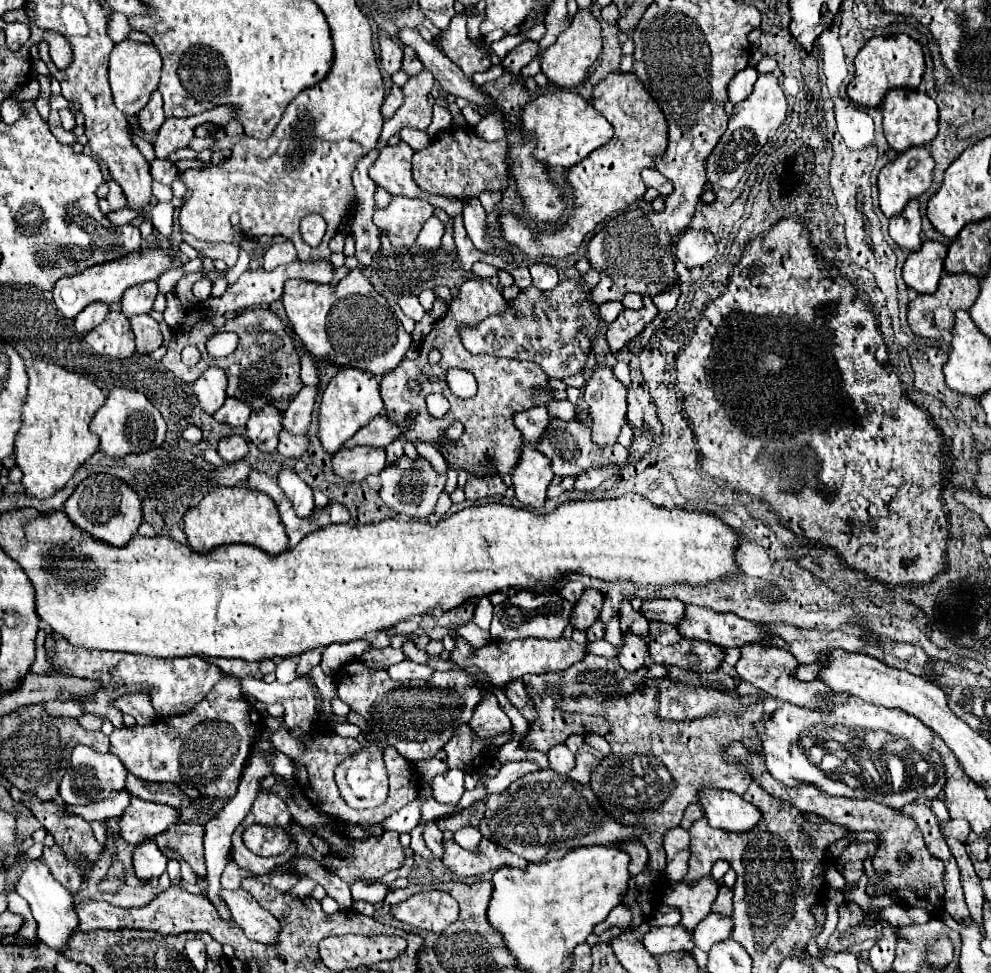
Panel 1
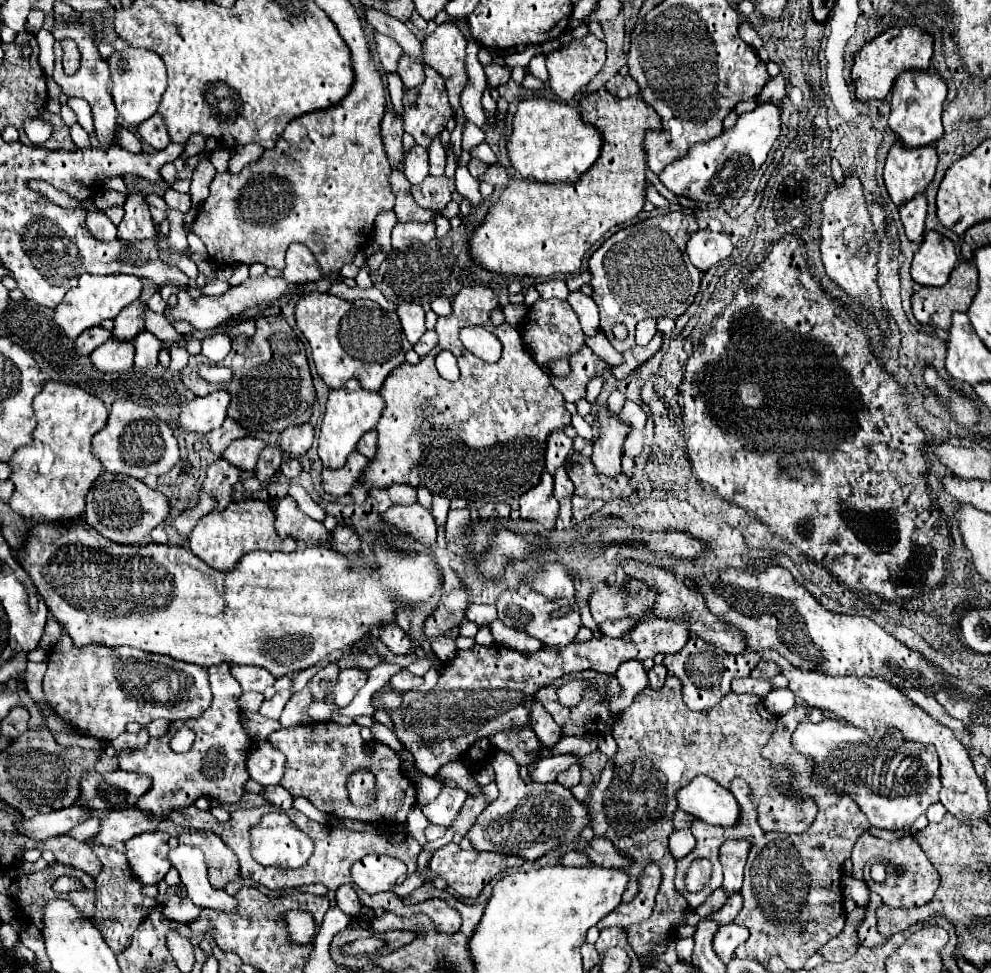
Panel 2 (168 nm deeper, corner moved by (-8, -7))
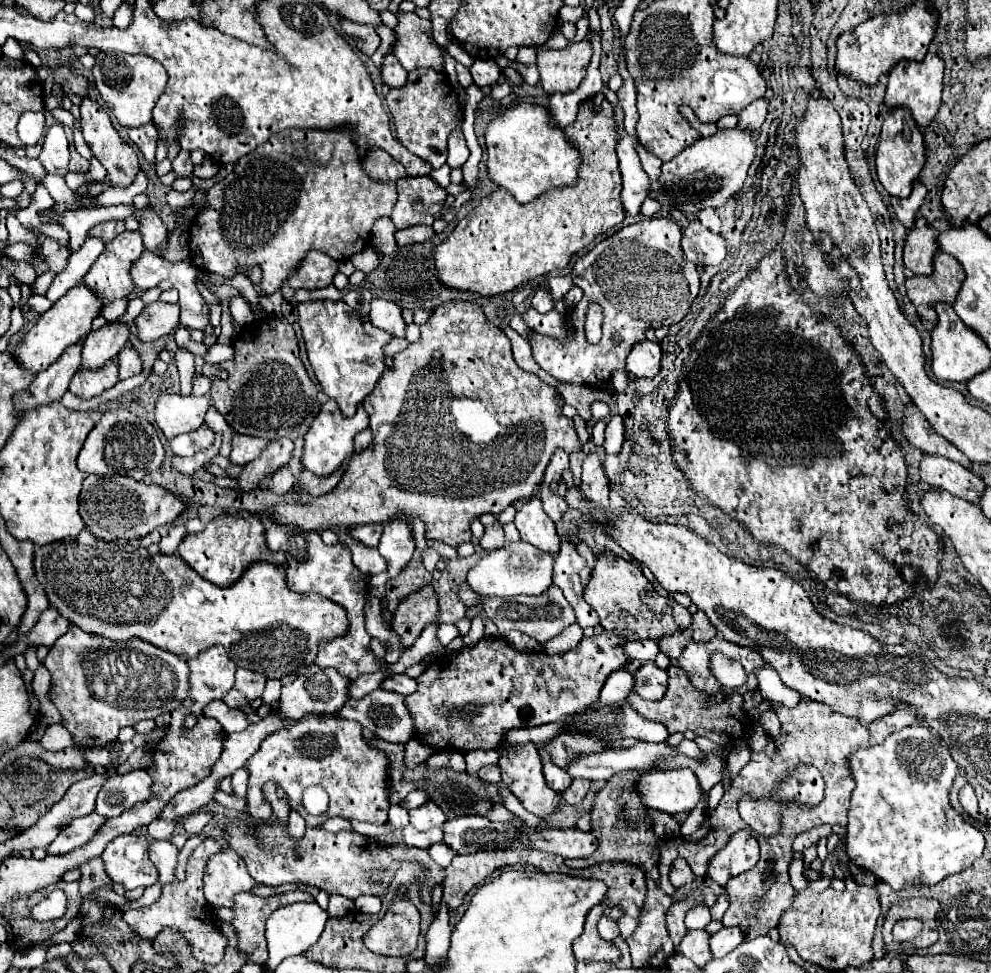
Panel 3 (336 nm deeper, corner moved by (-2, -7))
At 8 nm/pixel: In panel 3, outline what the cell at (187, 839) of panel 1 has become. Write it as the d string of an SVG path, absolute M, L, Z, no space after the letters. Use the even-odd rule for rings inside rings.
M221 849L207 859L205 901L211 907L231 907L233 895L249 891L257 883L245 869L243 859L233 849Z

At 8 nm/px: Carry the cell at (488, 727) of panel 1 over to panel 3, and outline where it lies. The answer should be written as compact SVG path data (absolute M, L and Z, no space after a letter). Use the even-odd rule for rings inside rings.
M503 741L497 747L499 753L499 769L501 769L501 781L515 793L515 797L523 803L523 807L537 817L547 817L555 813L559 805L559 793L547 787L545 777L543 777L543 763L541 763L541 753L535 747L535 743L509 743Z

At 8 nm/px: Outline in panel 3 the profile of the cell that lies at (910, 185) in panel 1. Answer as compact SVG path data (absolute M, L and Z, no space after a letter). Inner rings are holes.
M893 109L887 113L875 159L877 159L877 177L885 187L885 191L893 197L901 197L901 199L909 197L913 183L919 179L925 165L925 143L921 131L917 129L907 109Z

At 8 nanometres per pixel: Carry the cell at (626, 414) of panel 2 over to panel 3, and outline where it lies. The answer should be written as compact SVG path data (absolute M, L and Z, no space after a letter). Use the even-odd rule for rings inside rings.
M613 415L605 431L605 443L603 443L605 453L619 453L623 441L625 441L625 421L621 415Z

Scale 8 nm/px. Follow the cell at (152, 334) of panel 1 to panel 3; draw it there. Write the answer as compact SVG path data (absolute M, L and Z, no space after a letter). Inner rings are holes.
M125 347L119 355L119 379L127 379L127 377L133 377L137 373L141 373L143 369L143 361L141 361L141 355L137 349L133 347Z

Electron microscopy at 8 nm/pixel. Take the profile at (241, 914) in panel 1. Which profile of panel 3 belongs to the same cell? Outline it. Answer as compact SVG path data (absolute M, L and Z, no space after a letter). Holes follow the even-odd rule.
M161 839L161 841L151 841L149 855L151 855L151 861L153 861L155 867L157 867L159 881L161 881L161 883L177 883L175 869L177 869L179 849L177 849L171 841Z

